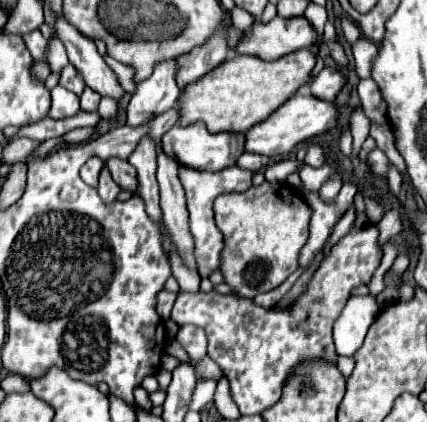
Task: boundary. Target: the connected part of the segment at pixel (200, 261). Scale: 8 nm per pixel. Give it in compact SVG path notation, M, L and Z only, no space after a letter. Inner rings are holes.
M187 166L179 168L179 178L181 184L185 188L185 198L187 198L187 210L189 210L189 232L193 236L195 242L195 260L197 260L197 270L201 274L201 278L209 278L211 272L219 270L221 266L221 252L225 248L223 236L219 234L215 220L213 220L213 202L217 196L221 194L229 194L229 192L245 192L253 186L253 172L249 170L241 170L237 166L225 168L221 172L201 172L201 170L193 170Z

